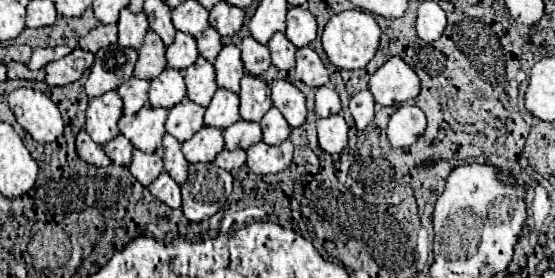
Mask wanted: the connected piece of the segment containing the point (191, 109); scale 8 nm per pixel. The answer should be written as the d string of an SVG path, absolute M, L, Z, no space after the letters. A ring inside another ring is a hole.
M183 99L175 107L169 109L169 117L165 121L165 129L173 135L179 143L191 139L203 127L203 113L205 107L193 103L191 99Z

